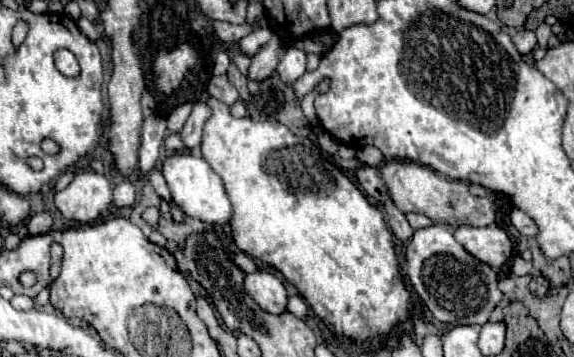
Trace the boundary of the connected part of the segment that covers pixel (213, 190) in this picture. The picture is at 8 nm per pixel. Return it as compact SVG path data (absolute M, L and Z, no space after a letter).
M176 153L166 157L162 165L162 175L168 183L174 203L190 217L198 217L208 225L224 225L230 221L232 207L224 189L220 175L206 163L206 159L196 157L192 153Z

